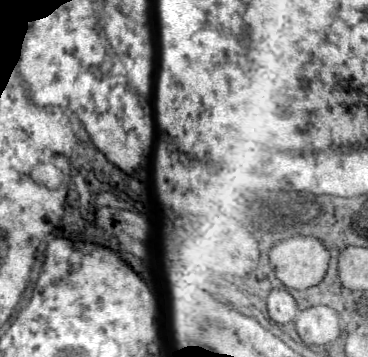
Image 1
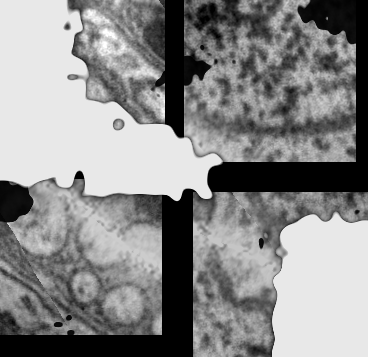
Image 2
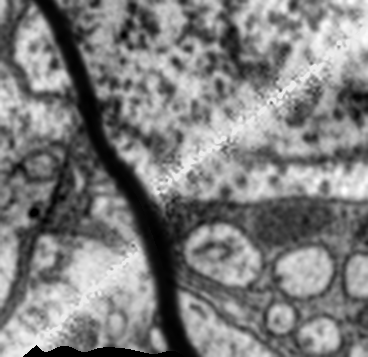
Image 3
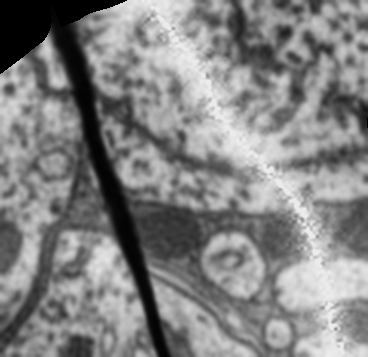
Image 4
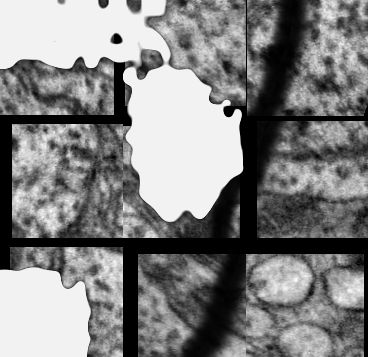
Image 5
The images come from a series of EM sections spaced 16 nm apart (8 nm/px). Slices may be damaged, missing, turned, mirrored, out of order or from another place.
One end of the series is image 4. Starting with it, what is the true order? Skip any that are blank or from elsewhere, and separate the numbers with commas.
4, 3, 1, 2, 5

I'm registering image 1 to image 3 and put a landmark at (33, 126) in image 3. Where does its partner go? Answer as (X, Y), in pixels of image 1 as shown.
(35, 136)

